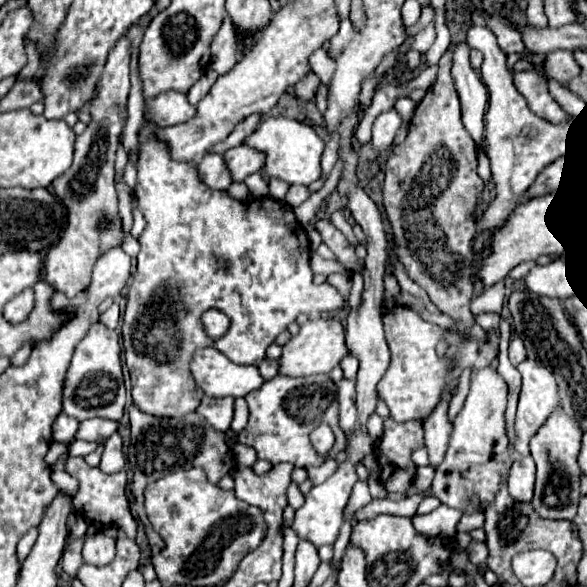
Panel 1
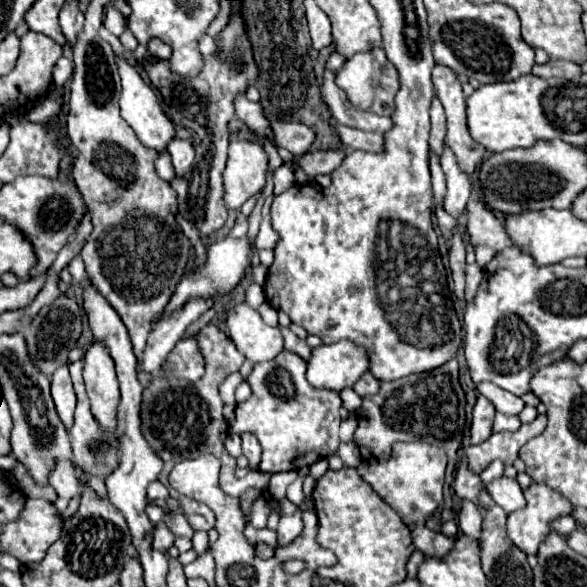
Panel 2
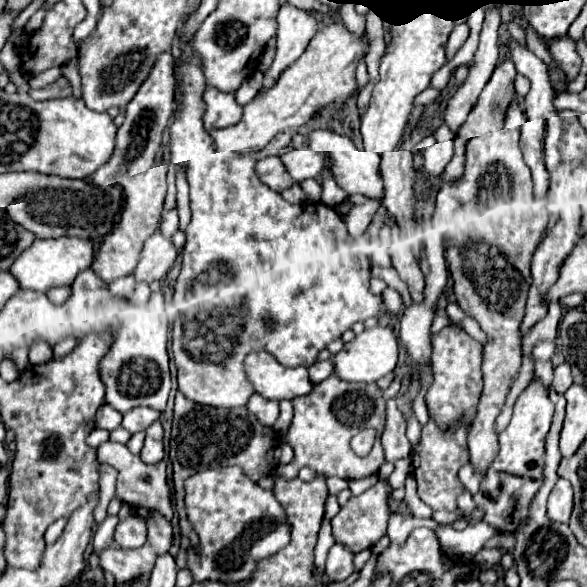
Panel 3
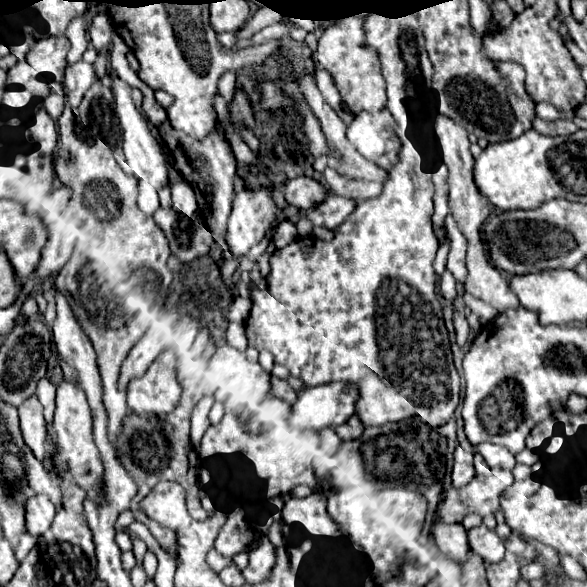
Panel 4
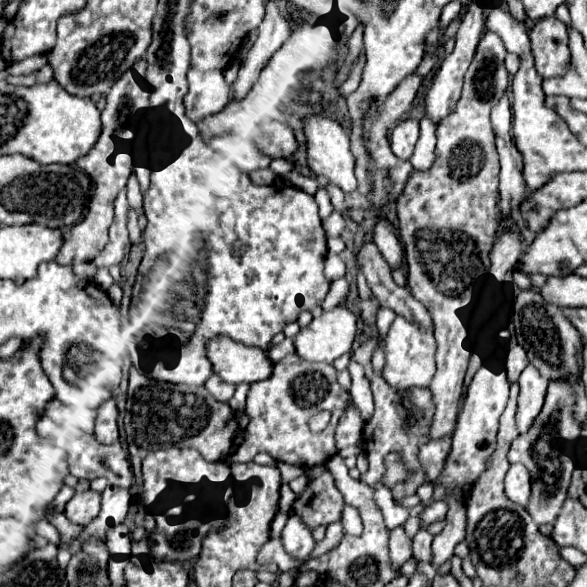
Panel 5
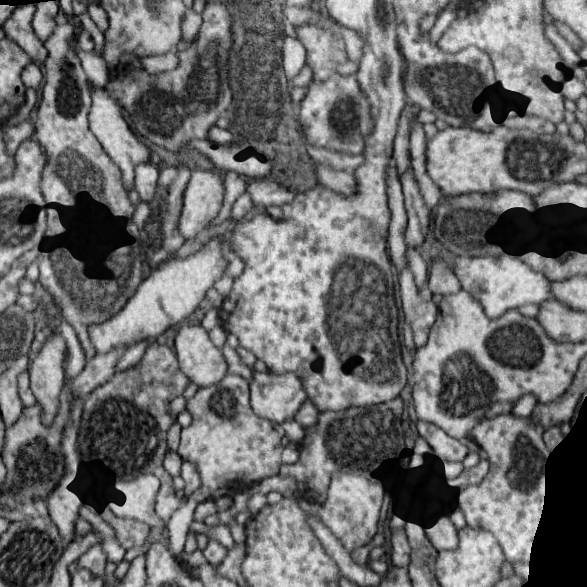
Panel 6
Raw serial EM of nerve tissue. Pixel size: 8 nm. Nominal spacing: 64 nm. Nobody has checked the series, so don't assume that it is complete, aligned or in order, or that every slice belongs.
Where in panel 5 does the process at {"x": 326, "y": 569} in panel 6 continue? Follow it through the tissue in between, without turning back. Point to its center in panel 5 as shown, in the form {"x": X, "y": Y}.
{"x": 256, "y": 500}

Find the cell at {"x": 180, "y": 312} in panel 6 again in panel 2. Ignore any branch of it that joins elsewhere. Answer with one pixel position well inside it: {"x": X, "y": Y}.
{"x": 227, "y": 260}

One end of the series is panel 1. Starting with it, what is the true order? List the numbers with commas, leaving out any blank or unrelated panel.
1, 3, 5, 4, 2, 6

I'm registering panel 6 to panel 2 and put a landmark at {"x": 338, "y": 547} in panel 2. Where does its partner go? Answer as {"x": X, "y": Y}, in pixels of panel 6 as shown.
{"x": 269, "y": 577}

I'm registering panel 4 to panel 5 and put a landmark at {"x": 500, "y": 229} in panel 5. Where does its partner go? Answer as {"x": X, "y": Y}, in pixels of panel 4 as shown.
{"x": 62, "y": 262}

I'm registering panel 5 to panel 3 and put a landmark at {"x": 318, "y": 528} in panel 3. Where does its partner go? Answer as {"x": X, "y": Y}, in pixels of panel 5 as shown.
{"x": 271, "y": 511}

